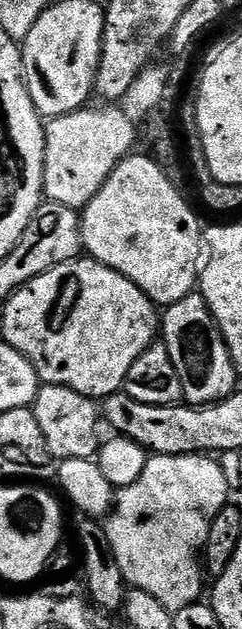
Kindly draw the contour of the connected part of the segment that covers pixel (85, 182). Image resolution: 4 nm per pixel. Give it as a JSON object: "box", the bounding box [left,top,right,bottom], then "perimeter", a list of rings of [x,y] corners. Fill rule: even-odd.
{"box":[44,103,138,211],"perimeter":[[[116,103],[89,104],[73,113],[51,118],[44,130],[44,195],[47,200],[62,203],[77,211],[83,210],[90,199],[106,183],[116,166],[133,152],[132,144],[138,141],[138,125],[135,125]]]}

